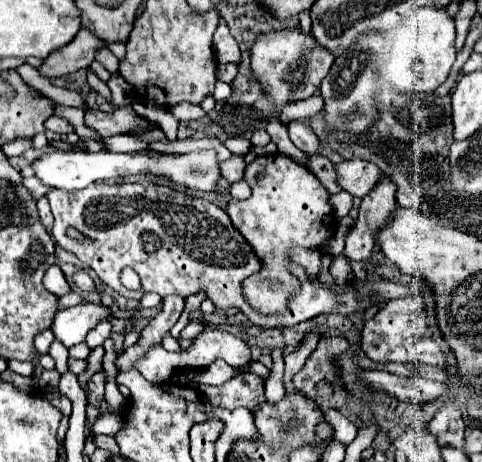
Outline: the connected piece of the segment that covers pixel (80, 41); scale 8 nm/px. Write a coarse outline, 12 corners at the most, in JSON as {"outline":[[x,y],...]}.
{"outline":[[81,28],[71,44],[43,60],[39,72],[59,78],[87,68],[103,42]]}

